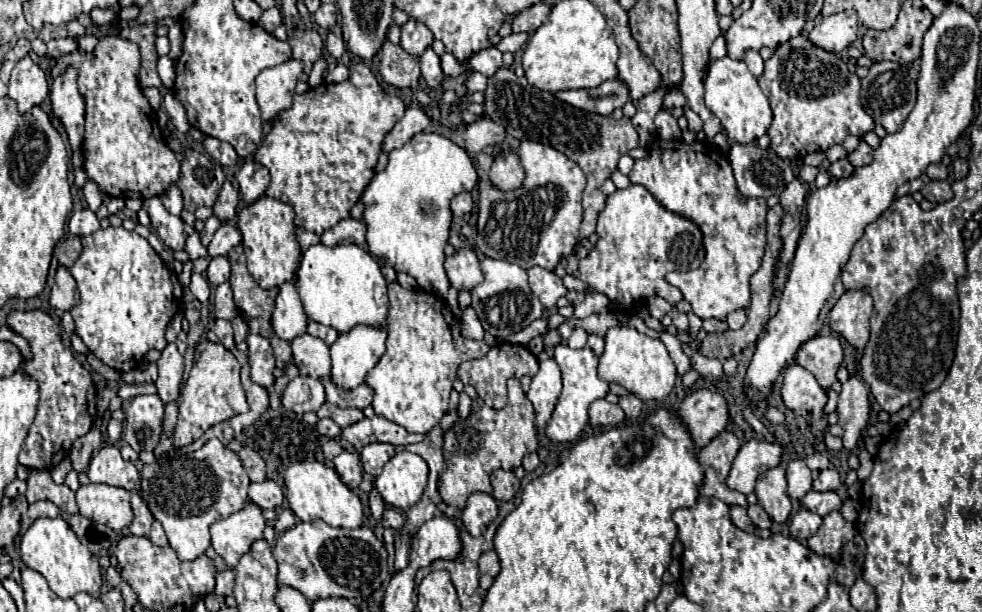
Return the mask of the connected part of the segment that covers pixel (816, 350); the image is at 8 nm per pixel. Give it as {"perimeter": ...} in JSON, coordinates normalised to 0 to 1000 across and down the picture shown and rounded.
{"perimeter":[[[831,547],[813,567],[809,593],[823,603],[839,636],[845,636],[857,593],[857,564],[851,547]]]}

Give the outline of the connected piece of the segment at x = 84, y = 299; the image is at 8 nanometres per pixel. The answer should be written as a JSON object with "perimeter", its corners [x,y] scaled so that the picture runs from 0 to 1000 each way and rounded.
{"perimeter":[[[110,371],[100,374],[98,381],[84,387],[86,410],[71,440],[79,462],[81,492],[73,502],[73,518],[77,528],[77,544],[86,557],[86,564],[110,600],[128,609],[138,603],[147,580],[153,570],[169,567],[169,534],[175,525],[177,508],[181,505],[185,466],[181,453],[169,436],[169,430],[161,420],[161,413],[151,400],[147,387],[136,377],[128,377],[126,371]]]}

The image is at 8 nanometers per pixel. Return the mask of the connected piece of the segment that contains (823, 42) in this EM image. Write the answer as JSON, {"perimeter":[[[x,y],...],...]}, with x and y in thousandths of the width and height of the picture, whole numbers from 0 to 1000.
{"perimeter":[[[870,15],[855,18],[843,28],[833,28],[831,44],[823,54],[823,64],[845,87],[864,80],[874,57],[874,25]]]}

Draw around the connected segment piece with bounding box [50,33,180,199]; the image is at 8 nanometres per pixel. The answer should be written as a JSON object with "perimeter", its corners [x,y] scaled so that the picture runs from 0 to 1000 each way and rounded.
{"perimeter":[[[106,57],[100,64],[96,87],[73,83],[63,90],[53,109],[53,129],[75,109],[79,119],[79,145],[88,168],[88,214],[84,234],[86,279],[90,296],[96,296],[102,315],[110,322],[151,325],[165,319],[183,289],[183,263],[171,243],[161,208],[159,185],[147,158],[141,119],[141,74],[122,57]]]}

